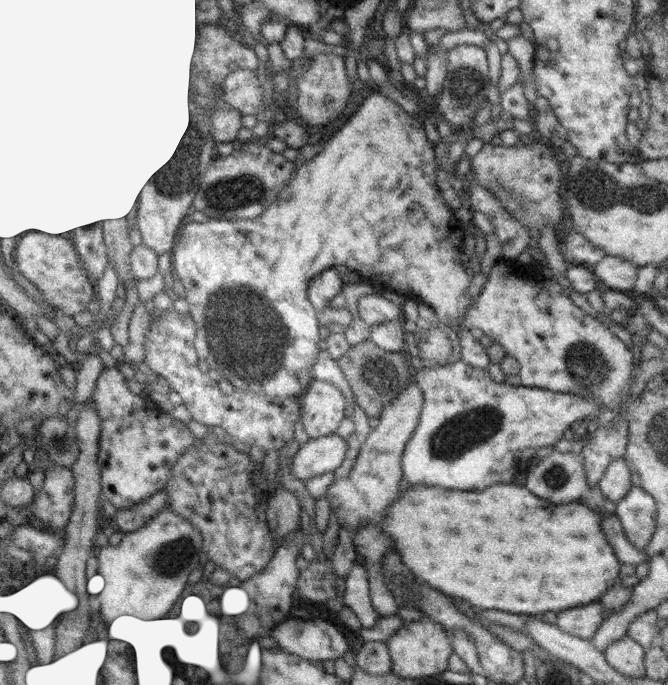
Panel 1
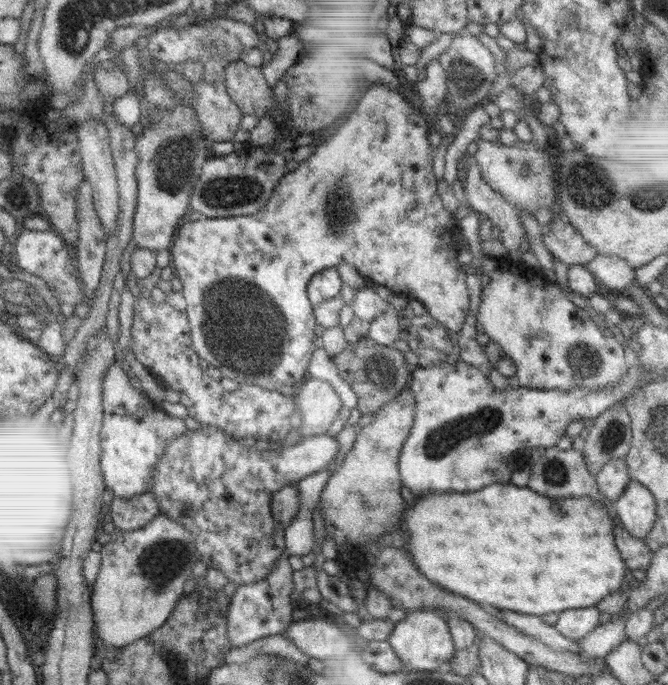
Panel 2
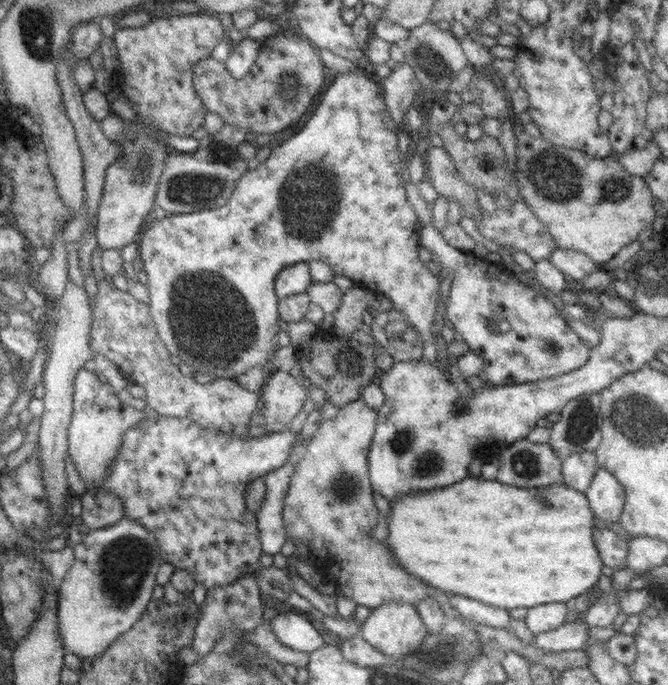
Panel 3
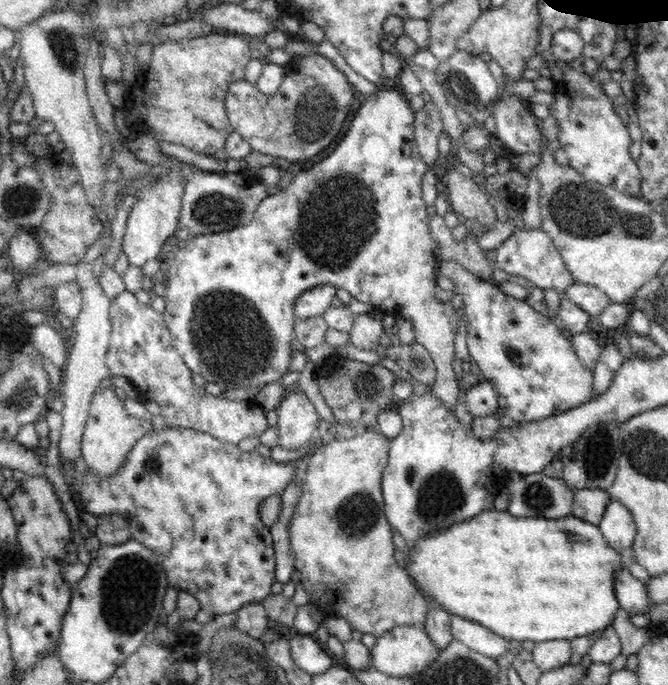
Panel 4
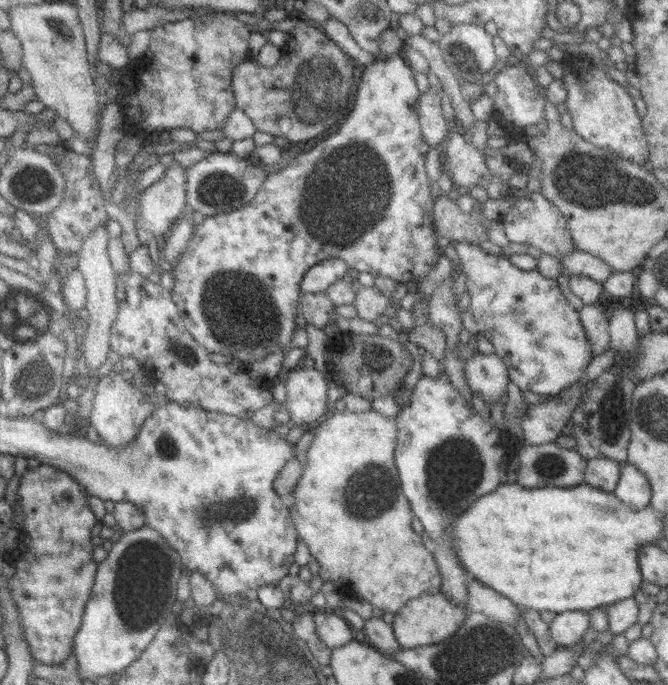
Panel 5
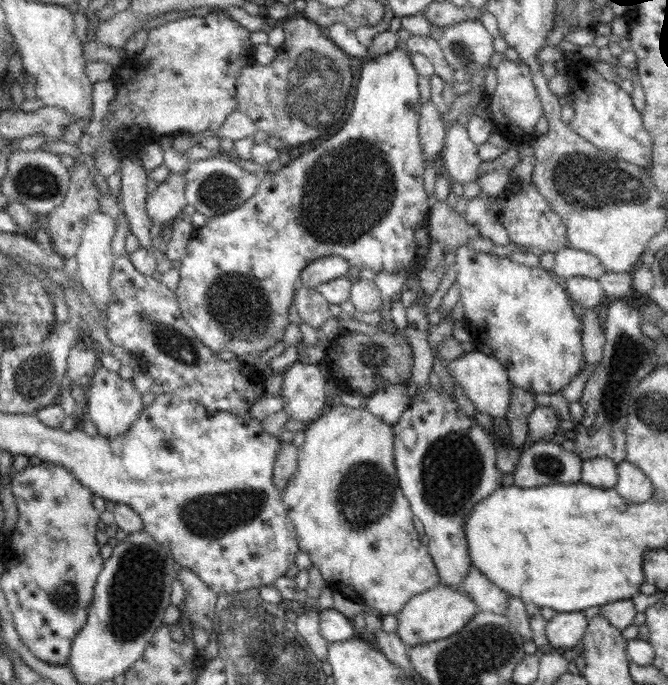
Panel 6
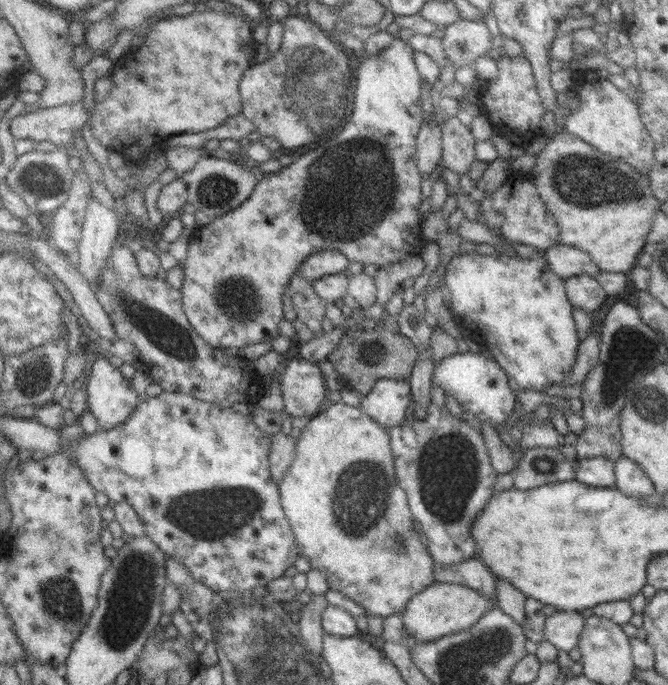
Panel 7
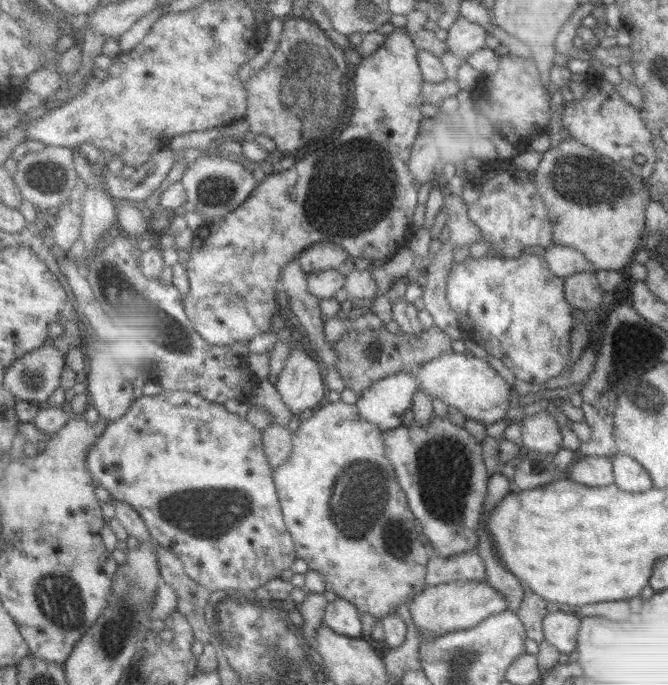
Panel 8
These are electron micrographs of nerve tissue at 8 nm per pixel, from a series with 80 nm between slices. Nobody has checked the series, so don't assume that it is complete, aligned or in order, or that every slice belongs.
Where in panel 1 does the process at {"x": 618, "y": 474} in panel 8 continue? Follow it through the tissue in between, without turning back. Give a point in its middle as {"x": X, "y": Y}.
{"x": 635, "y": 512}

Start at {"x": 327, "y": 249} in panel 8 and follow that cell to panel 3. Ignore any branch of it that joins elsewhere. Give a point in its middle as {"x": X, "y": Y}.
{"x": 293, "y": 280}

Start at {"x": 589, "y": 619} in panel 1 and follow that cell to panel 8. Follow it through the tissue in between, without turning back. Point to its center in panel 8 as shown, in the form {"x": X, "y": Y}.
{"x": 560, "y": 629}

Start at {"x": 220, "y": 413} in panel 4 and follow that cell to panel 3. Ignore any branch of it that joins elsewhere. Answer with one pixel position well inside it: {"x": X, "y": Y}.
{"x": 121, "y": 330}

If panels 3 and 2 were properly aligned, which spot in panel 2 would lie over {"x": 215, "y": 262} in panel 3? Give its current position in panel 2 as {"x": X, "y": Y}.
{"x": 247, "y": 265}

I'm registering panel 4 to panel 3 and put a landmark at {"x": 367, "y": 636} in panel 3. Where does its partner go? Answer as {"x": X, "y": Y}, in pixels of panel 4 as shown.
{"x": 375, "y": 664}

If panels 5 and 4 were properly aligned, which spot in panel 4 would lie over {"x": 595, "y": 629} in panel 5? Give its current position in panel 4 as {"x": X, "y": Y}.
{"x": 575, "y": 659}

